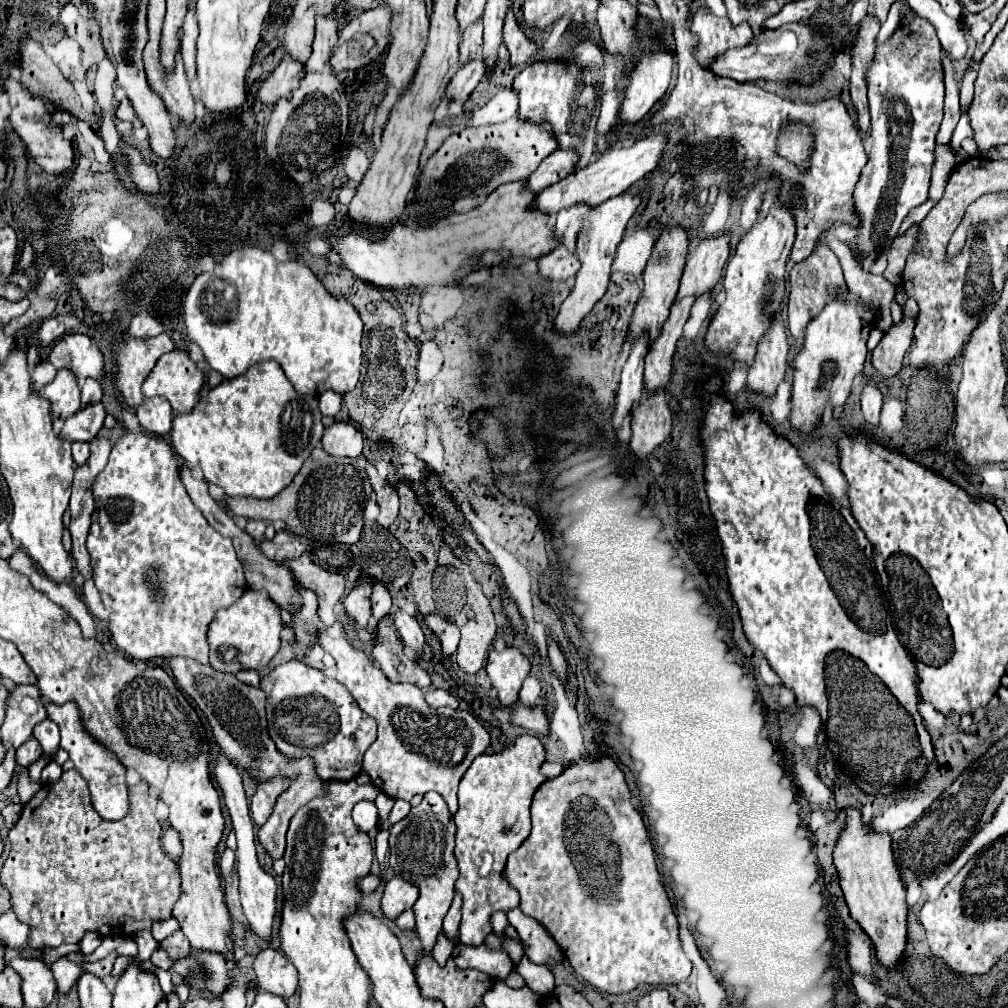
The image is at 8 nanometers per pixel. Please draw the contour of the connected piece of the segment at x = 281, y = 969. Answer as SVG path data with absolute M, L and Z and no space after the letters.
M272 948L262 950L256 956L254 972L262 990L288 1000L298 988L298 972L290 960Z

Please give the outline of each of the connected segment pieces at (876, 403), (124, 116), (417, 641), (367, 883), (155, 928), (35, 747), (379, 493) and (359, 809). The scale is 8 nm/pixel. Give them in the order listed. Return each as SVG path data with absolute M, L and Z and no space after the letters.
M868 384L864 386L862 390L862 396L860 396L860 404L862 404L862 412L864 412L864 418L868 424L872 426L878 426L880 422L880 408L882 408L882 394L876 386Z
M124 98L124 100L120 102L120 106L118 106L118 110L116 110L116 118L124 122L136 122L136 120L138 120L138 116L136 116L136 112L134 112L134 108L128 98Z
M394 608L392 612L392 618L394 618L394 628L398 630L402 642L414 652L414 656L418 658L418 654L422 652L422 646L424 646L424 634L416 622L416 618L412 618L410 614L406 614L402 608Z
M368 874L366 878L360 880L360 892L362 892L362 894L370 894L370 892L374 892L378 886L380 886L380 878L374 876L374 874Z
M174 918L154 920L152 922L152 928L150 928L154 940L158 940L158 942L162 942L166 936L170 936L170 932L176 932L176 930L180 930L180 928L178 928L178 922Z
M28 738L18 750L16 750L16 760L20 766L30 766L34 760L42 756L42 746L38 744L36 738Z
M366 464L364 468L366 468L368 480L372 484L372 490L376 492L376 504L380 506L380 514L376 518L376 524L382 528L388 528L398 516L398 494L388 480L378 476L374 464Z
M362 800L354 806L352 810L352 820L354 824L362 830L362 832L370 832L376 828L378 824L378 814L376 814L376 806L370 800Z

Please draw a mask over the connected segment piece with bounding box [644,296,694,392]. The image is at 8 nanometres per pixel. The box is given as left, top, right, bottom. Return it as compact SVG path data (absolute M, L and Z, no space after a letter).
M686 296L682 300L676 300L670 308L668 320L662 324L658 340L650 344L650 350L646 354L646 368L644 368L644 388L654 392L654 388L666 386L672 372L672 356L678 338L682 336L682 328L690 316L694 296Z

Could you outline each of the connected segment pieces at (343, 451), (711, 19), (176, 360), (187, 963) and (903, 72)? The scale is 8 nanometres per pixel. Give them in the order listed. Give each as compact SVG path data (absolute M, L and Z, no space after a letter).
M334 422L332 426L324 428L322 448L332 456L358 458L364 448L364 438L356 426L348 422Z
M704 6L692 14L690 32L698 36L694 56L702 66L710 64L718 52L726 52L726 48L736 48L738 44L746 44L746 40L754 38L746 22L732 26L728 18L720 18Z
M186 350L164 354L144 380L144 394L166 396L176 414L186 414L198 404L204 372L190 360Z
M156 948L152 954L152 964L162 970L172 970L184 976L190 988L208 990L216 996L224 994L230 986L230 964L222 958L220 952L204 952L204 950L190 950L186 958L170 958L162 948Z
M912 10L904 12L900 18L902 18L902 24L890 36L890 40L886 40L884 44L876 42L876 52L866 72L868 104L870 104L870 118L872 118L870 128L872 128L874 146L854 192L854 208L860 216L858 252L862 254L862 258L868 258L870 252L888 250L892 240L898 236L900 224L908 216L908 212L914 206L920 206L928 198L936 134L942 122L944 76L942 76L940 42L934 32L934 26Z

